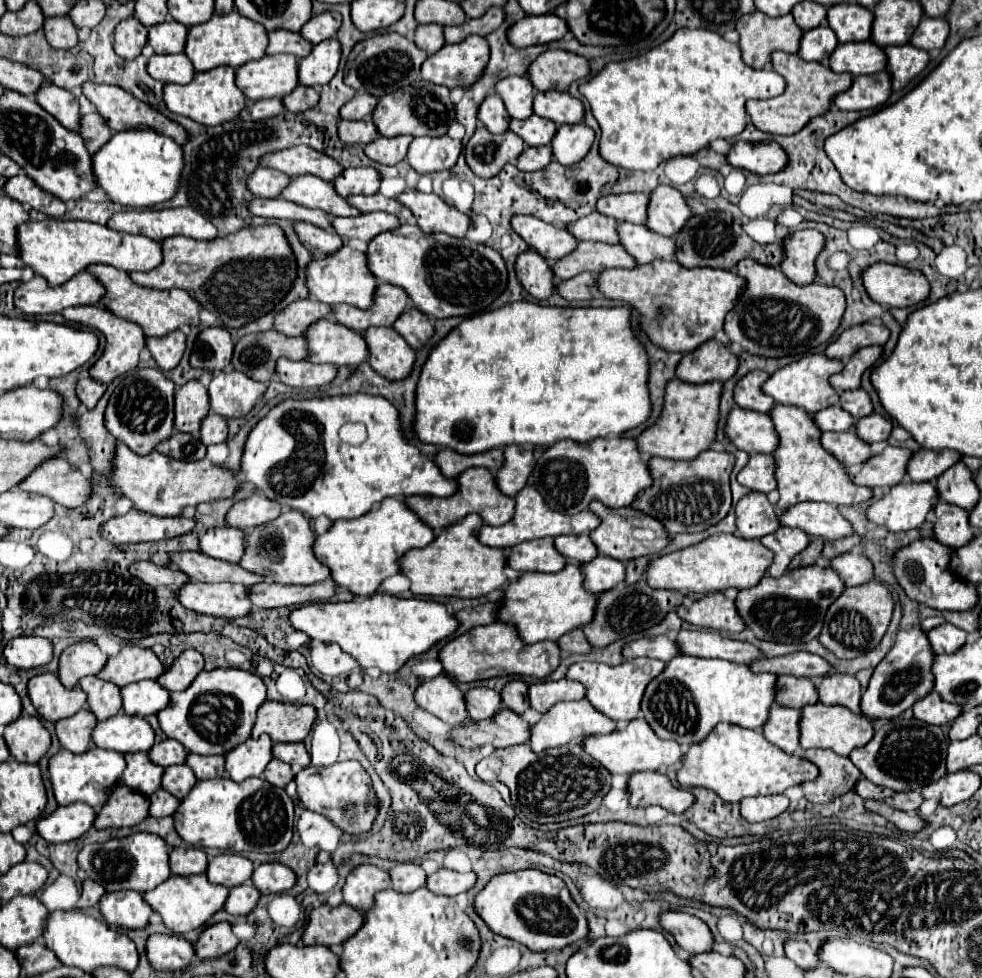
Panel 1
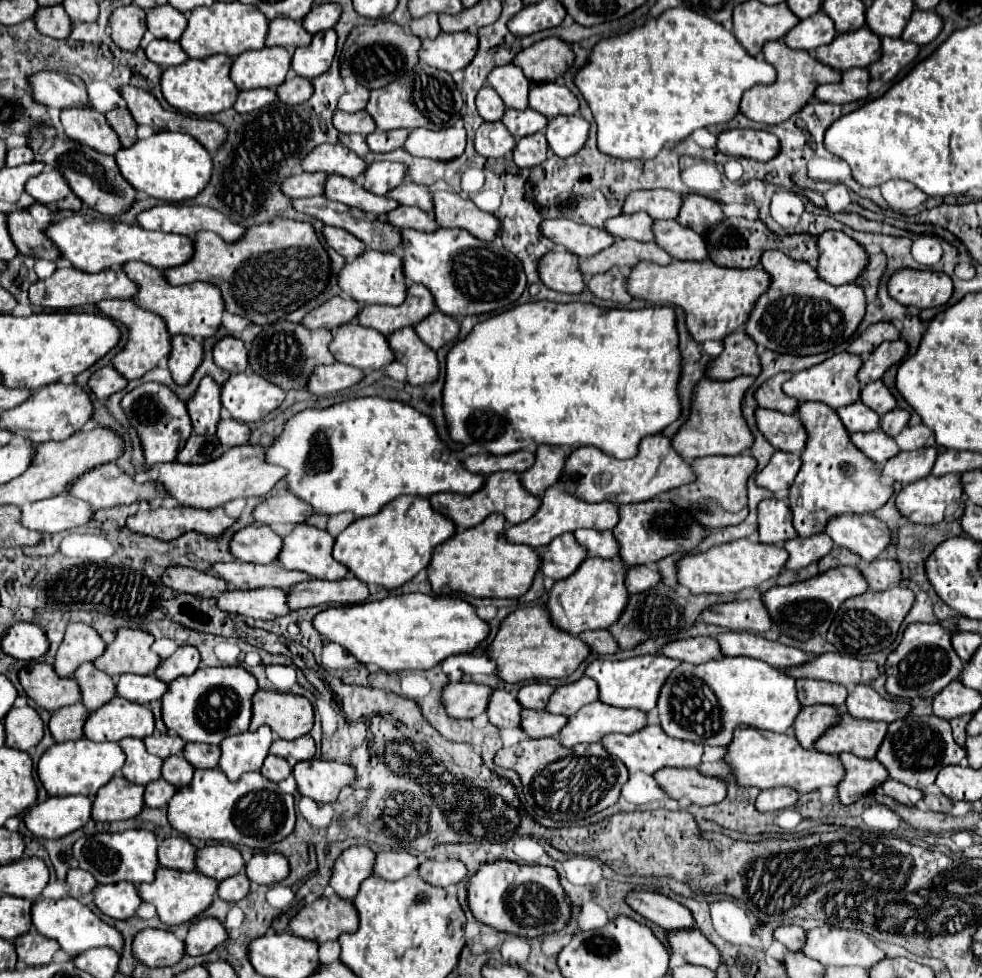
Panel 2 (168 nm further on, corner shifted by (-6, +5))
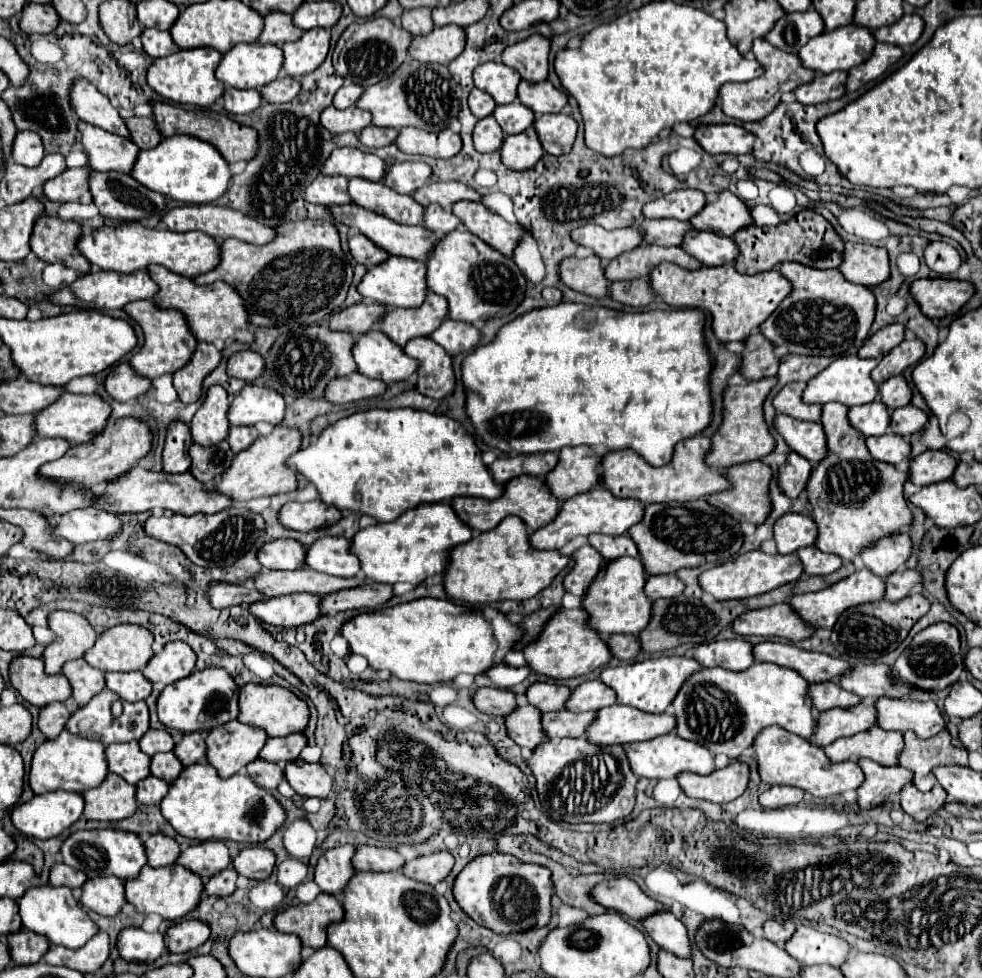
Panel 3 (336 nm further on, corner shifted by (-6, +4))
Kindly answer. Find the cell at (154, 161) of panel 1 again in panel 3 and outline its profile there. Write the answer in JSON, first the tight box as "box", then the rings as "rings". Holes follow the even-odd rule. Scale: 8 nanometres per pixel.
{"box":[132,134,232,204],"rings":[[[178,134],[162,140],[162,144],[152,150],[140,150],[132,168],[132,178],[142,186],[174,200],[186,204],[206,204],[218,200],[228,190],[232,174],[224,156],[210,142]]]}

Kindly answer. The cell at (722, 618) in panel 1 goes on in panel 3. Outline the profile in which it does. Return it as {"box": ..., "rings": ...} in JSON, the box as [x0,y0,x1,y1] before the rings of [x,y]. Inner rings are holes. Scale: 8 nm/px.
{"box":[732,604,816,642],"rings":[[[774,604],[762,610],[750,610],[732,624],[740,636],[778,636],[790,642],[810,638],[816,628],[808,626],[788,604]]]}

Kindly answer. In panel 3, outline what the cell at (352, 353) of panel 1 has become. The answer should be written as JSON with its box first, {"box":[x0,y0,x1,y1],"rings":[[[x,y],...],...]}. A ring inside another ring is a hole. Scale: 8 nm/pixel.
{"box":[352,330,418,384],"rings":[[[370,330],[360,336],[352,348],[352,354],[358,372],[384,380],[386,384],[404,382],[418,370],[418,362],[406,356],[406,352],[380,330]]]}

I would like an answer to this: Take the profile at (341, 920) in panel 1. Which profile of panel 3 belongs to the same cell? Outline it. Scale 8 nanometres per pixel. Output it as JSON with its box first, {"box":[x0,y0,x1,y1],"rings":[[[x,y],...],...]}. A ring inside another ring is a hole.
{"box":[274,894,344,948],"rings":[[[318,894],[310,904],[288,906],[274,916],[274,928],[278,932],[296,934],[302,946],[322,948],[326,946],[326,928],[332,922],[342,920],[344,908],[332,894]]]}

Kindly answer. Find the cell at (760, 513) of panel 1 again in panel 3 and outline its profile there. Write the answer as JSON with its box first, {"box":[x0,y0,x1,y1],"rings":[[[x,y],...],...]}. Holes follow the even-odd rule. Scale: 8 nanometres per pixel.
{"box":[774,514,818,554],"rings":[[[784,514],[774,526],[774,540],[780,554],[792,554],[816,542],[818,528],[806,514]]]}

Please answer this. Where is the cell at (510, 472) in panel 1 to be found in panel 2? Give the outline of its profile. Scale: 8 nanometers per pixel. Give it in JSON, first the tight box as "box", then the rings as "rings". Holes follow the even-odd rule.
{"box":[520,445,570,497],"rings":[[[538,445],[536,455],[538,459],[534,461],[534,467],[530,471],[520,473],[520,481],[524,489],[528,489],[532,495],[540,497],[546,487],[558,481],[560,471],[564,467],[564,459],[570,453],[566,447],[542,447]]]}

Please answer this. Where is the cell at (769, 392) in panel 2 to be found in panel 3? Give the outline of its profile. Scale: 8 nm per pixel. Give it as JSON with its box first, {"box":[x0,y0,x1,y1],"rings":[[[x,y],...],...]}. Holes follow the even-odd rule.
{"box":[774,382,822,422],"rings":[[[794,382],[788,384],[780,390],[780,394],[774,398],[774,408],[780,414],[798,418],[798,420],[812,420],[812,422],[820,422],[820,414],[822,414],[822,406],[814,406],[814,404],[804,404],[802,402],[802,392],[806,388],[806,382]]]}

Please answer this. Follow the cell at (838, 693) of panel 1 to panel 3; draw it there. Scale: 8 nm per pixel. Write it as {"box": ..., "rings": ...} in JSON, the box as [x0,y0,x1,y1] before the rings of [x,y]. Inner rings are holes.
{"box":[876,698,946,740],"rings":[[[880,698],[876,702],[878,726],[884,730],[912,730],[920,740],[936,736],[936,732],[946,730],[946,718],[942,716],[936,702],[916,702],[916,700],[892,700]]]}

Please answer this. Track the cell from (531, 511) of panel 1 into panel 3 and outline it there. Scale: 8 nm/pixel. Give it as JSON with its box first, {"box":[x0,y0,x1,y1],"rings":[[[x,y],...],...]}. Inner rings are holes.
{"box":[530,488,644,550],"rings":[[[594,488],[586,494],[578,494],[572,500],[566,500],[560,506],[560,514],[546,524],[544,528],[536,530],[530,536],[530,544],[538,550],[560,550],[564,544],[568,544],[574,536],[590,536],[590,534],[610,534],[610,536],[622,536],[626,534],[634,524],[638,524],[644,516],[644,506],[638,500],[632,498],[614,498],[608,488]]]}

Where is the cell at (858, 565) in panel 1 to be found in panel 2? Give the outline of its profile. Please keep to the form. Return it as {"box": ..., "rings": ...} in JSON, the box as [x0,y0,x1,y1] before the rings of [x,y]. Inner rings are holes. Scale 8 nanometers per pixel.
{"box":[862,559,900,591],"rings":[[[874,559],[874,563],[866,565],[862,569],[864,579],[868,581],[868,587],[874,591],[888,589],[898,583],[900,579],[900,565],[894,559]]]}

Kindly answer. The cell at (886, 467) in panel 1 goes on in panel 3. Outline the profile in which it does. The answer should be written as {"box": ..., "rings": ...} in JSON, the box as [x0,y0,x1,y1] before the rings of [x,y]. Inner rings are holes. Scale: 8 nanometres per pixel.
{"box":[910,450,956,486],"rings":[[[926,450],[910,460],[910,480],[918,486],[930,486],[952,478],[956,458],[946,450]]]}

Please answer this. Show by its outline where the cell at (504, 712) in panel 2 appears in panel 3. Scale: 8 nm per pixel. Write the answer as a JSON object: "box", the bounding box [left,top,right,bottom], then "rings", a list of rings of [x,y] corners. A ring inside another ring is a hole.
{"box":[506,706,548,750],"rings":[[[534,706],[516,708],[510,716],[506,716],[506,728],[510,738],[526,750],[534,750],[548,738],[542,728],[542,712]]]}

